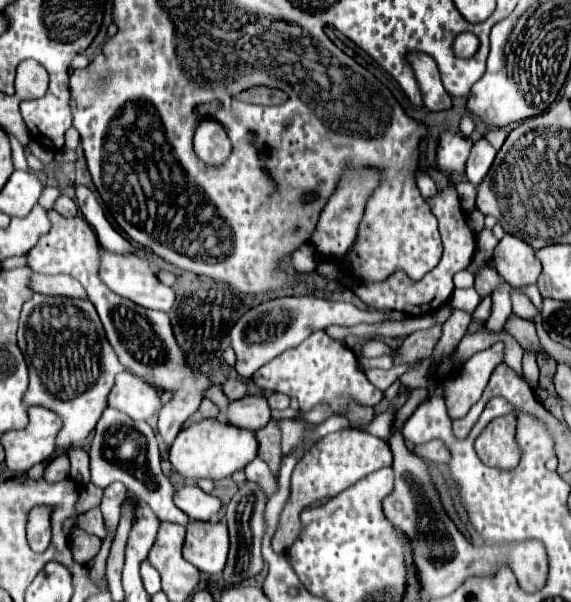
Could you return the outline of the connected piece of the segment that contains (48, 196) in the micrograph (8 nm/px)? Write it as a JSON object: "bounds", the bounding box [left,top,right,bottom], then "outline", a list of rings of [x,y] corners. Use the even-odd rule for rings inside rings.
{"bounds":[39,186,60,210],"outline":[[[46,186],[40,199],[39,204],[46,210],[53,210],[55,200],[60,196],[60,192],[55,187]]]}

